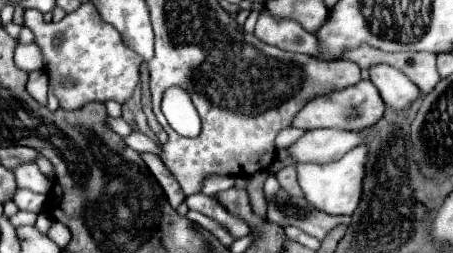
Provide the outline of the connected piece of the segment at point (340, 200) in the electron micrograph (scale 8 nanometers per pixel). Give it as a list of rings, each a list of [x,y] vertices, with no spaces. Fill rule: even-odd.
[[[359,145],[345,153],[339,161],[331,163],[295,163],[297,181],[299,187],[305,193],[305,199],[313,203],[319,211],[325,211],[329,215],[351,215],[359,199],[363,195],[363,175],[365,175],[365,163],[367,163],[367,147]]]

